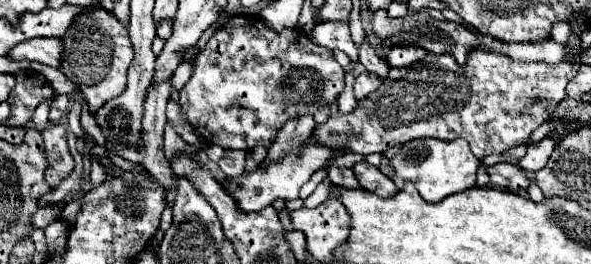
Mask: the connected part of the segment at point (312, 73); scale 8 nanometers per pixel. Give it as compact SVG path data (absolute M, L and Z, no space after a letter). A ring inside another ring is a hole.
M232 16L228 18L206 46L198 52L190 80L180 90L180 106L190 124L206 144L218 144L224 150L246 150L256 146L270 146L282 124L302 112L316 112L322 106L332 106L344 90L344 70L334 60L328 48L316 46L300 30L270 32L260 16Z

